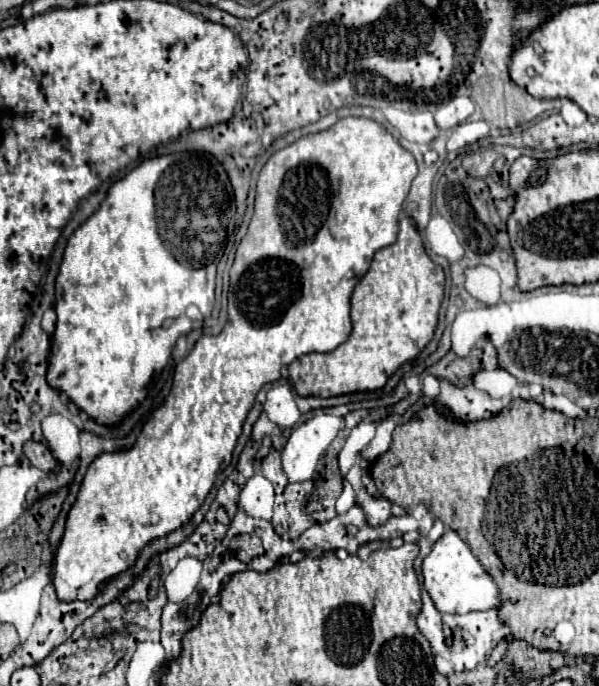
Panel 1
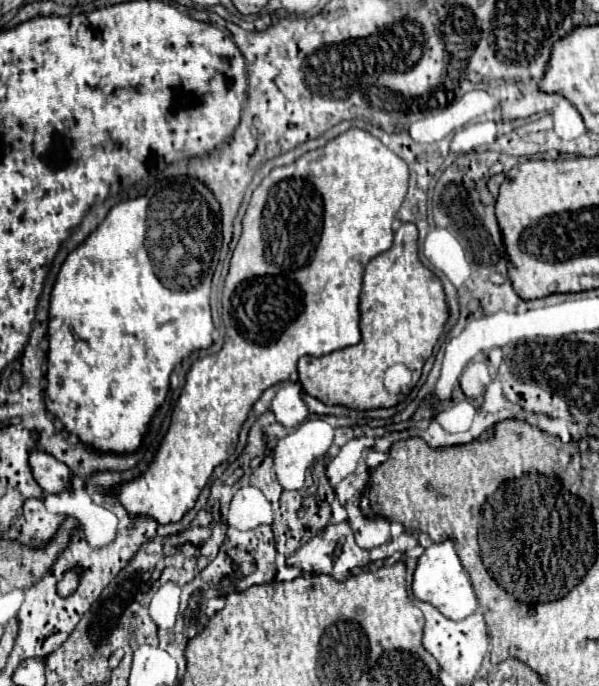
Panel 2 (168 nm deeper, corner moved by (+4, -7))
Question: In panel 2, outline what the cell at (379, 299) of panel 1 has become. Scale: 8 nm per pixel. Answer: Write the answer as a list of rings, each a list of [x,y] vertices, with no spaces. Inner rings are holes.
[[[403,224],[393,238],[393,246],[375,256],[363,276],[363,292],[361,292],[361,342],[355,346],[347,346],[341,350],[335,350],[331,354],[311,358],[303,356],[299,360],[299,382],[303,390],[323,404],[341,404],[353,410],[373,410],[373,408],[391,408],[401,402],[399,396],[389,394],[383,386],[383,374],[389,366],[401,362],[407,364],[415,376],[421,374],[421,368],[425,360],[433,354],[433,346],[439,340],[443,326],[449,318],[449,306],[445,300],[443,284],[441,280],[421,264],[419,252],[417,252],[417,226],[415,224]]]

